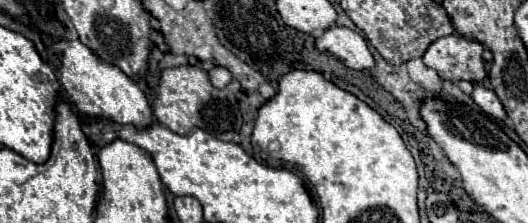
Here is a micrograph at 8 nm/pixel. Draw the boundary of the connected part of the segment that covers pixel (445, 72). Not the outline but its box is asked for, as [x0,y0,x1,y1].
[423,34,485,82]

